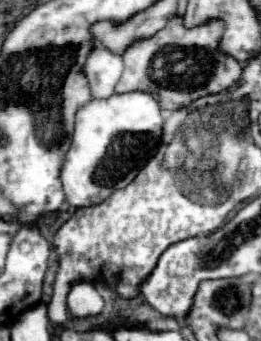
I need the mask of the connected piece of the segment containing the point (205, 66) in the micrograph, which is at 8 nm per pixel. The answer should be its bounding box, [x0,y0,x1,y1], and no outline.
[116,17,244,107]

